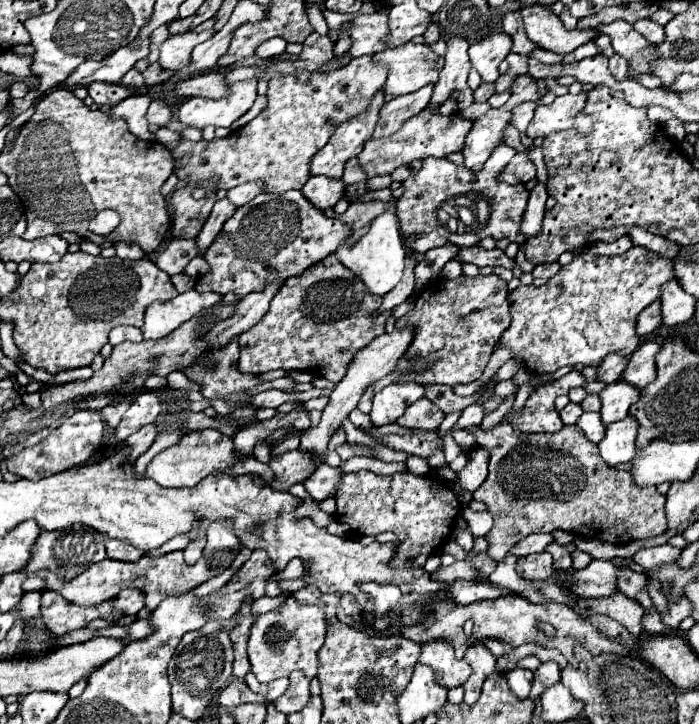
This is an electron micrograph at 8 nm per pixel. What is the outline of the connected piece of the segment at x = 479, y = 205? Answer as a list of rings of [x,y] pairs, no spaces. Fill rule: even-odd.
[[[500,143],[492,149],[484,169],[474,173],[464,165],[454,165],[448,159],[428,159],[422,163],[418,175],[408,177],[402,197],[396,201],[396,217],[400,223],[402,241],[408,249],[426,253],[428,249],[456,243],[460,247],[472,247],[484,237],[508,239],[512,243],[524,243],[520,223],[530,197],[524,185],[506,185],[496,177],[504,165],[516,155],[516,149]]]

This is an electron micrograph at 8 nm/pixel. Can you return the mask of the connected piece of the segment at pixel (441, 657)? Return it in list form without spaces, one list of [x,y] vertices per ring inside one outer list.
[[[432,641],[422,645],[422,653],[418,659],[422,665],[430,665],[440,675],[440,685],[444,687],[460,687],[470,677],[470,665],[464,659],[454,657],[452,645],[444,641]]]

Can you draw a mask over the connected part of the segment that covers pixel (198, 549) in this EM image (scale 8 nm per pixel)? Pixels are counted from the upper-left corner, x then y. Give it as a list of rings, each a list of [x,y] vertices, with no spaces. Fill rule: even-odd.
[[[204,537],[190,541],[190,545],[184,549],[184,559],[188,565],[194,565],[194,563],[196,563],[196,561],[202,557],[204,545],[206,545],[206,539],[204,539]]]

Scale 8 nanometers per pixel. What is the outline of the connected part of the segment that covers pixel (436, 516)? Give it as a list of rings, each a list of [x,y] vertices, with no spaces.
[[[356,471],[344,473],[340,489],[336,493],[336,519],[340,523],[350,525],[354,531],[376,537],[378,533],[392,531],[400,539],[400,557],[398,567],[404,567],[408,559],[414,561],[416,567],[424,567],[426,559],[440,547],[454,529],[454,519],[460,515],[460,501],[456,495],[438,479],[412,475],[412,473],[396,473],[392,477],[382,477],[372,471]]]

